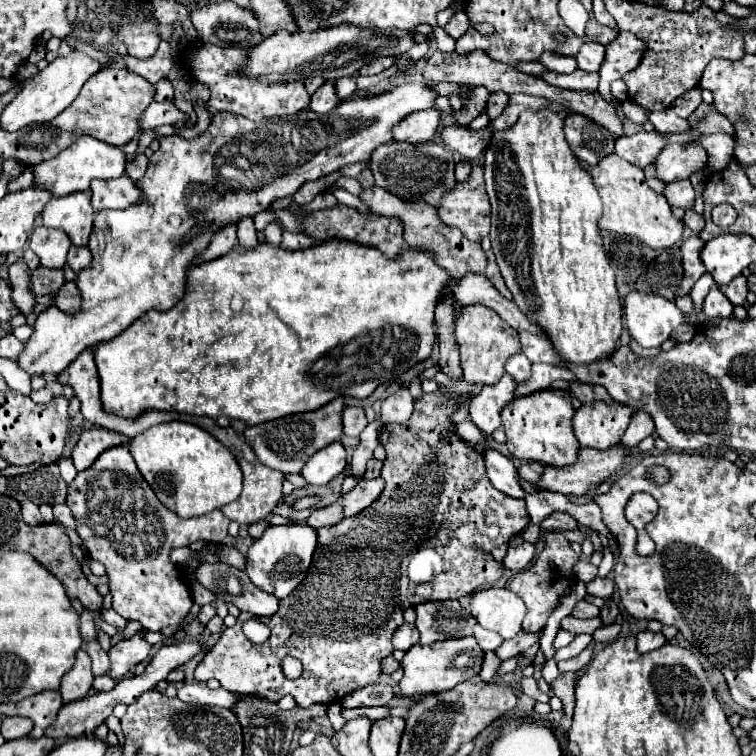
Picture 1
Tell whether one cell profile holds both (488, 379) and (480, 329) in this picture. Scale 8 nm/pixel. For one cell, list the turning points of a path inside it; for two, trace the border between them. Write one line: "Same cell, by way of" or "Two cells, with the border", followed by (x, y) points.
Same cell, by way of (484, 378)

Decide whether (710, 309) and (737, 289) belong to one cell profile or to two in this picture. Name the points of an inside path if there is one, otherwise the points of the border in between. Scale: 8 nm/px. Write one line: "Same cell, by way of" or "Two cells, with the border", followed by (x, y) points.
Two cells, with the border (718, 284), (719, 289), (721, 289), (721, 291), (727, 296), (727, 299), (729, 299), (729, 301), (731, 301), (731, 303), (734, 306)

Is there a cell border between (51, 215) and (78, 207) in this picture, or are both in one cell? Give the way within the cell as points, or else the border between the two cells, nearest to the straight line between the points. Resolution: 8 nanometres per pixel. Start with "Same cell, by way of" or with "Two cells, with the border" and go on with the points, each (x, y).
Same cell, by way of (65, 208)

